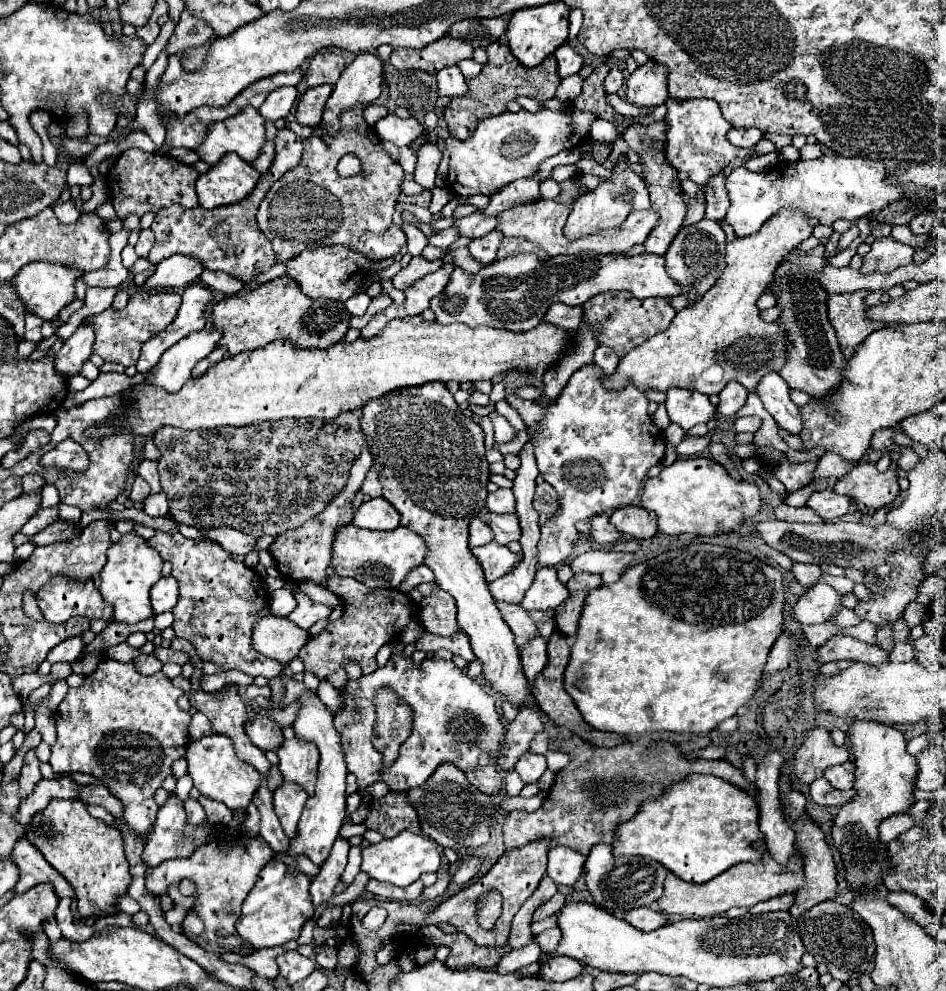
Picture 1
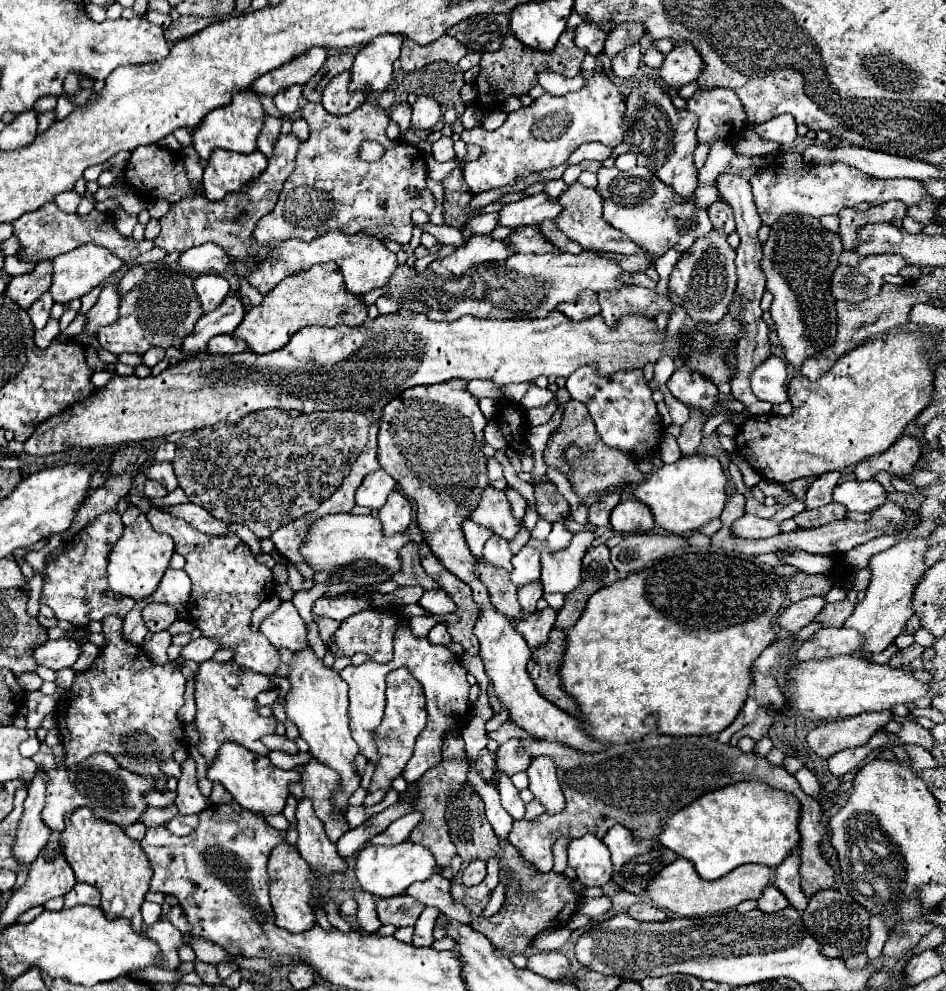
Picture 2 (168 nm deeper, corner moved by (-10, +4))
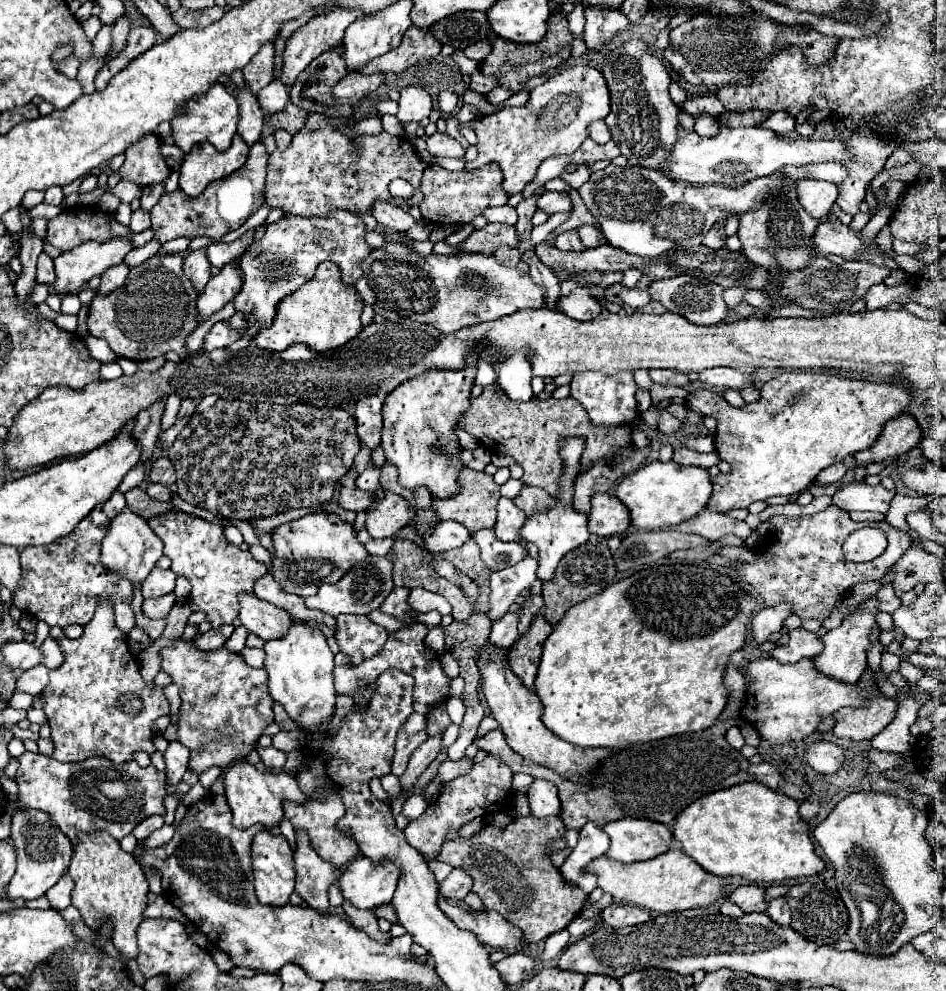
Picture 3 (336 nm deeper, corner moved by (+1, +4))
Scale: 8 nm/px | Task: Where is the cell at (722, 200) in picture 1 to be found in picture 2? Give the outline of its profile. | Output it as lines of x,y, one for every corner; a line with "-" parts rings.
724,200
712,204
712,206
708,208
708,216
710,216
712,224
714,224
716,228
722,228
726,234
730,234
730,232
736,228
734,214
732,214
732,206
728,206
728,202
724,202

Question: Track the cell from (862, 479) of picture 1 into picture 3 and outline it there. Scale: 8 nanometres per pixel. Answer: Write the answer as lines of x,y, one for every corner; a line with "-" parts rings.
901,414
897,420
889,420
877,442
863,452
857,452
855,458
859,464
869,464
869,462
883,462
891,458
899,458
907,450
915,448
921,440
921,428
917,420
911,414

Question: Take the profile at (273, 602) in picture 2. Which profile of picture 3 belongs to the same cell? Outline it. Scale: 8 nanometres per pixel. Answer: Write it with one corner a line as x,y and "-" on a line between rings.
239,626
239,628
235,628
233,636
225,642
225,646
231,652
241,652
245,648
245,640
247,640
247,630
243,626

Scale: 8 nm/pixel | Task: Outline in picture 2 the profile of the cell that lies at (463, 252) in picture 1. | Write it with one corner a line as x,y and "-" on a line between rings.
428,222
428,224
422,226
422,230
430,232
440,244
450,244
454,248
460,248
460,246
464,246
468,242
458,228
452,228
452,226
446,226
446,224
444,226
436,226
436,224

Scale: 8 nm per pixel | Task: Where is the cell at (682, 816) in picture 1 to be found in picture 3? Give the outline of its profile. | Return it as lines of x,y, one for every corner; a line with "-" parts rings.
751,780
725,790
717,790
713,794
705,794
687,806
673,824
673,838
681,844
687,856
691,856
703,870
715,876
741,876
749,882
757,882
759,886
813,876
825,870
825,862
815,854
813,842
809,838
809,822
801,818
799,806
801,800
793,800
763,786
761,782

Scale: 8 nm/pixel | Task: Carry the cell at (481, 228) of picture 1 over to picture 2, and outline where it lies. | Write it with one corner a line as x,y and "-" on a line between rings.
540,192
534,196
526,196
518,202
504,204
498,214
500,214
500,226
516,228
526,224
538,224
540,220
546,218
556,218
556,214
560,214
560,204

